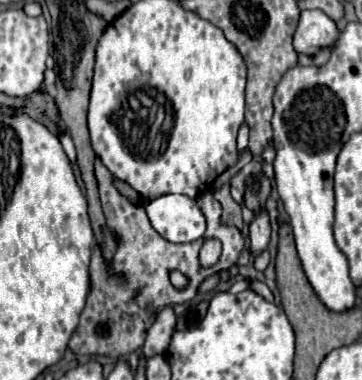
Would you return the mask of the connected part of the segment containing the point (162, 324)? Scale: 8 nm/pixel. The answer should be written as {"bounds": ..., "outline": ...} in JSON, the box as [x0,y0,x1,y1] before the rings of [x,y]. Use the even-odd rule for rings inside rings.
{"bounds":[144,307,176,357],"outline":[[[164,307],[156,321],[152,323],[152,327],[148,329],[148,335],[146,335],[146,341],[144,341],[144,355],[146,357],[152,357],[152,355],[162,355],[166,349],[168,349],[168,343],[170,343],[170,337],[176,329],[176,315],[174,315],[174,309],[172,307]]]}

